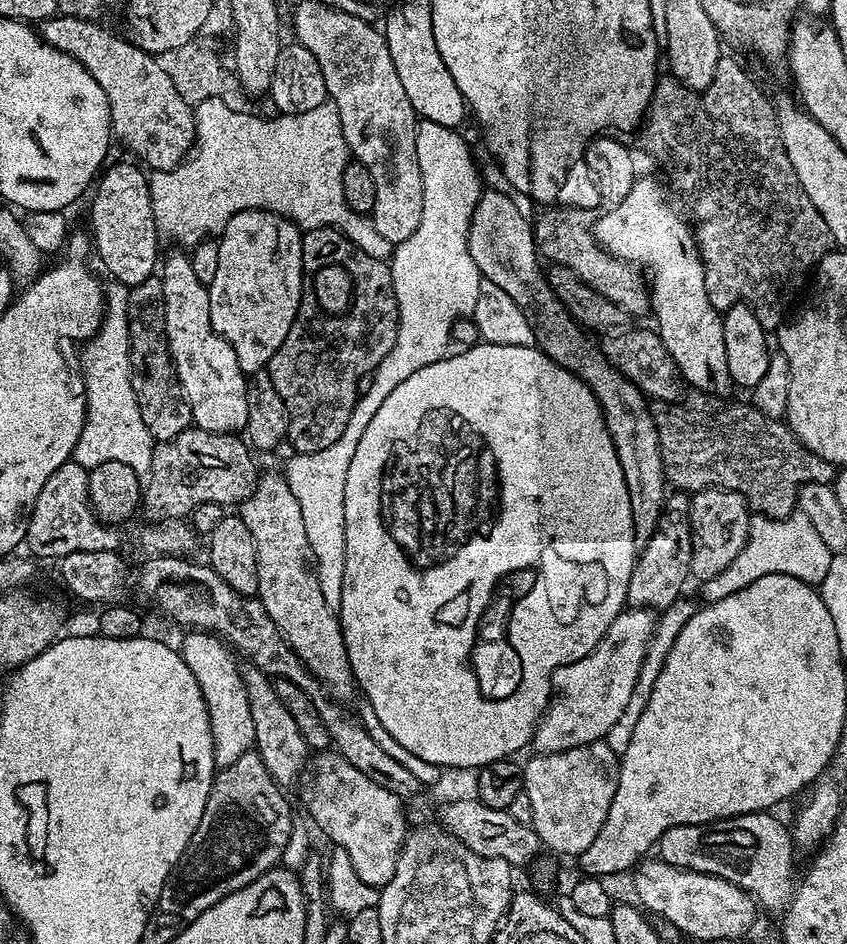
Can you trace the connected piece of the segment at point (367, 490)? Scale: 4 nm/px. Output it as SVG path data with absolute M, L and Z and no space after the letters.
M479 342L479 343L476 343L476 344L475 344L475 345L473 345L473 346L472 346L472 347L465 347L465 348L464 348L464 349L463 349L463 350L460 350L460 351L458 351L458 352L460 352L460 353L458 353L458 354L457 354L457 356L456 356L456 360L455 360L455 358L454 358L454 357L452 357L452 354L448 354L448 355L445 355L445 357L444 357L444 359L443 359L443 360L439 360L439 361L438 361L438 362L434 362L434 363L433 363L433 364L432 364L432 366L422 366L422 370L418 370L418 374L417 374L417 375L416 375L416 376L411 376L411 377L410 377L410 378L406 378L406 382L398 382L398 387L396 387L396 388L395 388L395 389L394 389L394 390L393 390L393 392L391 392L391 394L389 394L389 396L388 396L388 397L387 397L387 398L386 398L386 400L385 400L385 401L384 401L384 402L382 402L382 406L378 406L378 410L377 410L377 411L376 411L376 412L375 412L375 413L374 413L374 418L370 418L370 426L366 426L366 430L362 430L362 438L361 438L361 439L360 439L360 441L359 441L359 442L358 442L358 446L357 446L357 447L356 447L356 449L355 449L355 450L354 450L354 458L350 458L350 470L346 470L346 502L345 502L345 503L344 503L344 509L345 509L345 510L346 510L346 574L345 574L345 575L344 575L344 577L343 577L343 578L342 578L342 602L341 602L341 603L340 603L340 606L339 606L339 609L338 609L338 619L339 619L339 622L340 622L340 629L341 629L341 630L342 630L342 634L343 634L343 635L344 635L344 645L345 645L345 646L346 646L346 654L347 654L347 655L348 655L348 661L349 661L349 662L350 662L350 666L351 666L351 667L352 667L352 678L353 678L353 681L354 681L354 684L355 684L355 687L356 687L356 688L357 688L357 689L359 689L359 691L360 691L360 688L361 688L361 690L362 690L362 691L364 691L364 693L362 693L362 696L363 696L363 699L366 699L366 700L368 700L368 701L369 701L369 702L370 702L370 706L374 706L374 714L378 714L378 722L382 722L382 726L384 726L384 727L385 727L385 728L386 728L386 731L387 731L387 733L389 733L389 734L390 734L390 735L391 735L391 737L393 737L393 738L394 738L394 741L395 741L395 742L398 742L398 746L399 746L399 747L405 747L405 748L407 748L407 750L410 750L410 752L411 752L411 753L412 753L412 754L414 754L414 755L415 755L415 757L417 757L417 758L422 758L422 760L423 760L423 762L430 762L430 763L434 763L434 764L436 764L436 765L437 765L437 767L439 767L439 768L440 768L440 769L443 769L443 768L448 768L448 767L472 767L472 768L476 768L476 769L481 769L481 768L483 768L483 767L484 767L484 765L486 765L486 764L489 764L489 763L490 763L490 762L492 762L492 761L494 761L494 760L507 760L507 759L509 759L509 758L510 758L510 757L513 757L513 756L514 756L514 755L515 755L515 754L516 754L516 753L513 753L513 752L516 752L516 751L518 751L518 750L519 750L519 748L520 748L520 744L524 744L524 746L528 746L528 745L531 745L531 742L532 742L532 735L534 735L534 734L535 734L535 732L536 732L536 725L537 725L537 724L539 724L539 723L540 723L540 717L541 717L541 716L543 716L543 715L544 715L544 712L545 712L545 710L547 710L547 709L548 709L548 706L549 706L549 703L550 703L550 701L551 701L551 699L552 699L552 697L553 697L553 695L554 695L554 689L553 689L553 686L552 686L552 675L554 675L554 674L555 674L555 672L557 672L557 670L559 670L559 669L560 669L560 668L561 668L561 667L562 667L562 666L564 666L564 665L565 665L565 664L569 664L569 663L570 663L570 662L578 662L578 658L586 658L586 654L590 654L590 650L594 650L594 646L598 646L598 642L599 642L599 641L600 641L600 639L601 639L601 638L602 638L602 634L606 634L606 630L610 630L610 622L614 622L614 618L618 618L618 614L619 614L619 613L620 613L620 612L622 612L622 611L625 611L625 608L626 608L626 605L627 605L627 604L628 604L628 587L629 587L629 586L630 586L630 574L631 574L631 573L632 573L632 571L633 571L633 570L634 570L634 566L635 566L635 565L636 565L636 562L637 562L637 559L638 559L638 545L637 545L637 542L636 542L636 535L635 535L635 534L634 534L634 518L630 518L630 494L626 494L626 478L622 478L622 465L620 465L620 463L619 463L619 462L618 462L618 454L617 454L617 453L616 453L616 451L615 451L615 450L614 450L614 442L610 442L610 434L609 434L609 433L608 433L608 431L607 431L607 430L606 430L606 426L605 426L605 425L604 425L604 423L603 423L603 422L604 422L604 412L603 412L603 410L602 410L602 409L601 409L601 408L600 408L600 404L599 404L599 402L597 402L597 401L596 401L596 399L595 399L595 398L594 398L594 394L593 394L593 393L592 393L592 392L590 392L590 391L587 391L587 390L586 390L586 389L585 389L585 387L584 387L584 385L583 385L583 384L581 384L581 383L579 383L579 382L578 382L578 381L577 381L577 379L576 379L576 377L575 377L575 376L570 376L570 375L568 375L568 371L567 371L567 370L566 370L566 369L565 369L565 368L563 368L563 367L562 367L562 366L558 366L558 365L557 365L557 364L553 364L553 363L552 363L552 360L551 360L551 359L550 359L550 357L548 357L548 355L546 355L546 353L545 353L545 352L542 352L542 351L540 351L540 349L539 349L539 348L537 348L537 347L535 347L535 346L533 346L533 347L529 347L529 348L528 348L528 347L526 347L526 346L502 346L502 345L494 345L494 344L488 344L488 343L485 343L485 342Z

